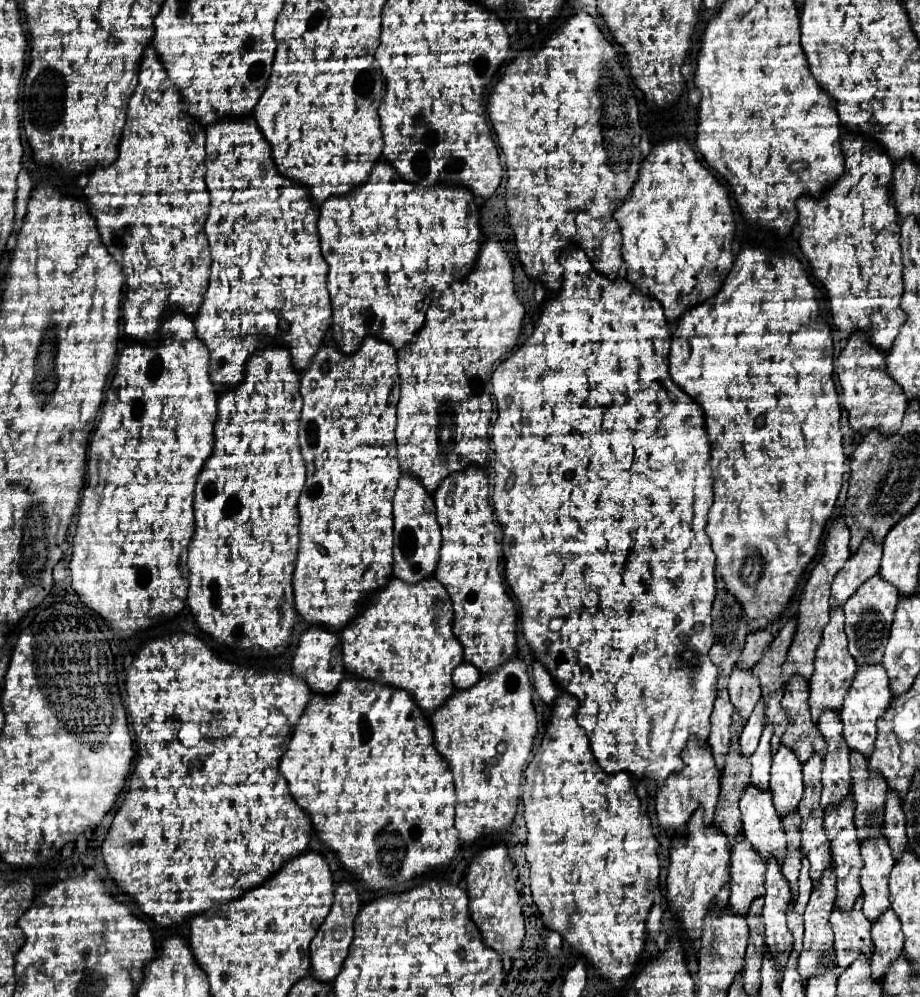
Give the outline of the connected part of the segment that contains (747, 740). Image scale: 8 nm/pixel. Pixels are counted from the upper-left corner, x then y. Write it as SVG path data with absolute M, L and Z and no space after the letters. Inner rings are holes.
M759 700L747 726L743 728L743 732L739 736L739 754L743 754L743 756L751 756L757 750L757 744L759 744L759 738L763 732L763 710L765 710L763 700Z

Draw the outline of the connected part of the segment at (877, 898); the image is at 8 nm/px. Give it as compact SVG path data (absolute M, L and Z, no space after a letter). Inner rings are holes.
M883 836L861 844L861 856L863 856L863 868L861 868L863 914L871 922L875 922L879 914L891 908L887 886L889 886L889 874L891 868L895 866L895 860Z

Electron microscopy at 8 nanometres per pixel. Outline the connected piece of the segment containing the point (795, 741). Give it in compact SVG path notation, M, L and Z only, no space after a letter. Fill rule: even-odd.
M791 678L791 682L785 686L783 696L783 710L789 720L789 726L783 734L783 744L795 752L801 764L805 764L815 752L823 754L827 750L827 746L823 744L823 736L811 722L807 698L807 682L803 682L803 678Z

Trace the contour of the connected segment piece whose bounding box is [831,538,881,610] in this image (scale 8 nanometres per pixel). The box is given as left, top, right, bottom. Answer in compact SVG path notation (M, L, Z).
M869 538L869 542L863 542L861 550L851 554L847 566L835 576L831 586L831 610L843 606L863 582L875 576L879 572L879 562L881 562L881 544L875 544Z

